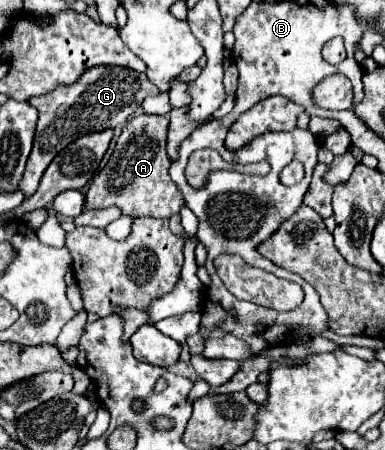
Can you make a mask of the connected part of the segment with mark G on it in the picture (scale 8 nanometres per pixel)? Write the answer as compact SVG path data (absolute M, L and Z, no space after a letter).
M97 65L87 69L87 73L83 73L83 77L75 81L75 85L59 85L51 93L33 97L29 105L33 105L39 111L39 121L35 131L35 145L29 155L27 169L19 189L27 197L31 197L39 187L43 171L49 167L49 163L61 149L65 149L71 141L75 141L81 135L113 129L119 123L125 123L147 95L157 93L159 89L155 89L155 85L143 73L117 65Z

